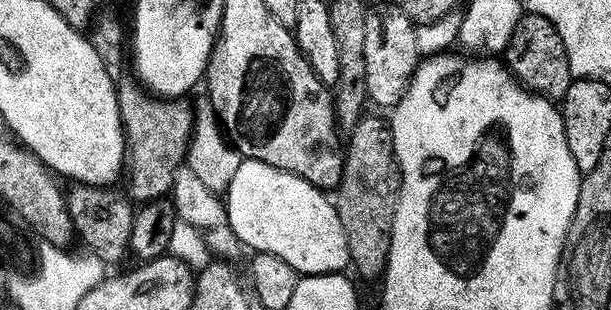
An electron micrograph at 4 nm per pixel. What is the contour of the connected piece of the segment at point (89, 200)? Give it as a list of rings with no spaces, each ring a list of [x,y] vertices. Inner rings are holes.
[[[75,183],[66,190],[65,198],[71,222],[77,237],[88,245],[90,256],[98,257],[104,266],[115,265],[124,256],[128,256],[133,235],[133,219],[135,209],[132,202],[122,192],[101,185],[84,185]]]

